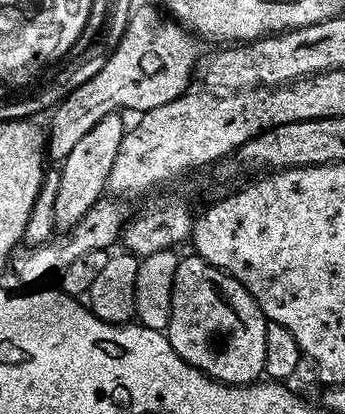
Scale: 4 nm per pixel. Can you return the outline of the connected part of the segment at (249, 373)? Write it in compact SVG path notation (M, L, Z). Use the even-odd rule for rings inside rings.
M196 255L182 256L177 262L175 287L171 295L171 319L167 336L171 347L188 365L207 374L223 385L252 385L264 374L263 350L267 344L265 317L255 299L243 288L230 273L208 265Z

